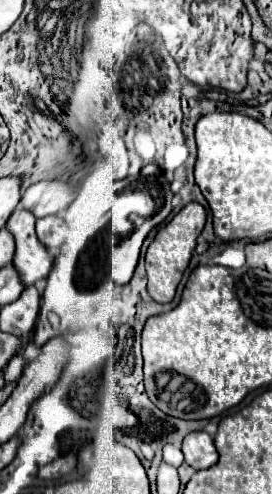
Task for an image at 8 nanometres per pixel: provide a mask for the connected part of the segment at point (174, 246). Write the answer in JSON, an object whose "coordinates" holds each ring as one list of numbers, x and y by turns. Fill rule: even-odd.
{"coordinates":[[189,202,187,206,181,208,179,214,175,214,175,218,169,224,165,224,163,228,157,230,157,234,145,254,145,268,147,268,147,278,149,278,147,292,155,302,165,304,165,302,173,300,177,284,191,260,193,250,195,250,195,240,205,226,205,218,207,218,205,208,199,202]]}

